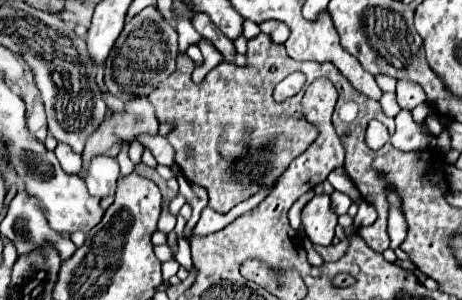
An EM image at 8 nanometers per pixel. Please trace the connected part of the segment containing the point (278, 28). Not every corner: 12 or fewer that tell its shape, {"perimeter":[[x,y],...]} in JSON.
{"perimeter":[[265,21],[259,27],[275,44],[284,44],[290,35],[280,21]]}

